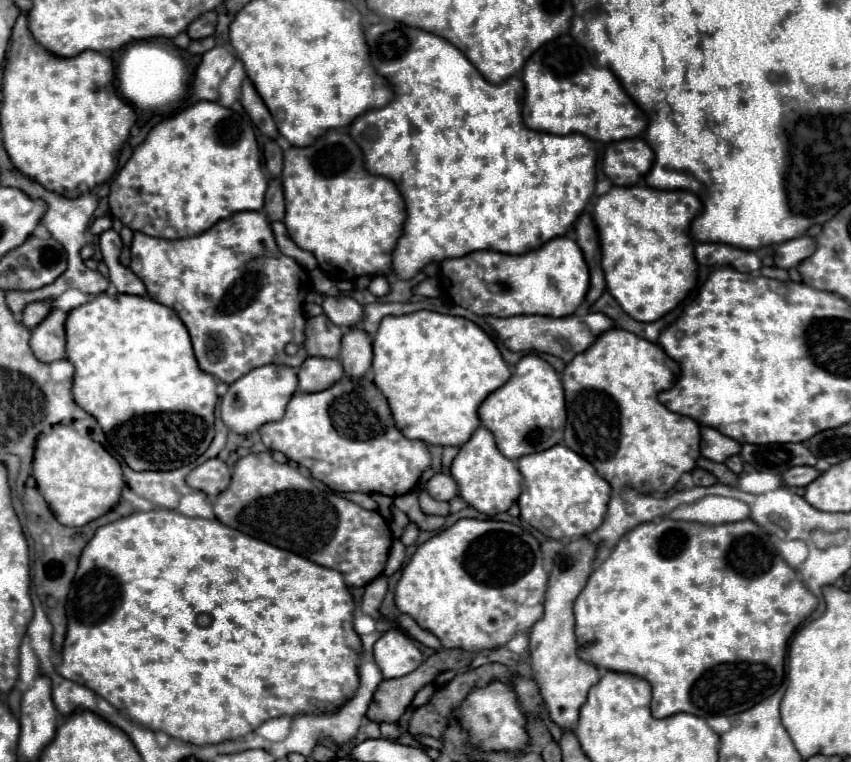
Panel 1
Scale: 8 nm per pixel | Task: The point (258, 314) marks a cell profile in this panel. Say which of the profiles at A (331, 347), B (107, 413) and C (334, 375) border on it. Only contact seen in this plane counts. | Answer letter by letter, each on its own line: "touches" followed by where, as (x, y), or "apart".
A: touches (304, 339)
B: touches (187, 333)
C: touches (302, 361)

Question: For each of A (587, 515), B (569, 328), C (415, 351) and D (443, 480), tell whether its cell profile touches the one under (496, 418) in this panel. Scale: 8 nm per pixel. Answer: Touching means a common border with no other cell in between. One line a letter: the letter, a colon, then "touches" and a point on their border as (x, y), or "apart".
A: touches (540, 451)
B: touches (533, 352)
C: touches (490, 393)
D: apart

